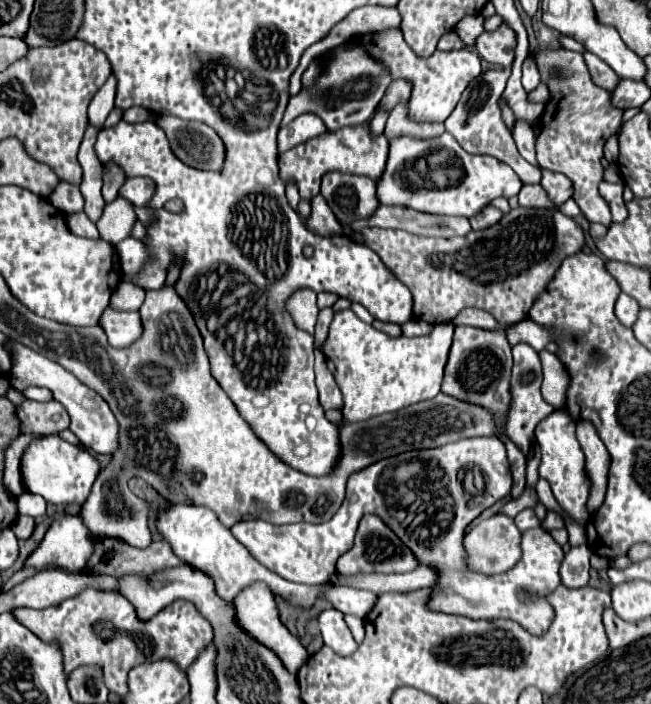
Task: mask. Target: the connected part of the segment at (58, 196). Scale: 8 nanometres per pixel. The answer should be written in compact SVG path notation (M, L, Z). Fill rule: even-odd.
M62 181L56 187L56 191L50 195L50 203L54 203L54 207L58 207L60 211L72 214L83 211L84 198L79 186Z

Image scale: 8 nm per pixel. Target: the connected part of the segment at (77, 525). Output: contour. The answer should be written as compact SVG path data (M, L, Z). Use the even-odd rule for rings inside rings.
M80 515L64 517L50 525L40 547L28 557L24 567L42 569L44 565L60 565L66 569L82 569L92 555L94 537L86 531Z

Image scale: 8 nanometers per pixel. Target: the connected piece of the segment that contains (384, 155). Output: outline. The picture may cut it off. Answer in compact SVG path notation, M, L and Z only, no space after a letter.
M368 123L362 127L348 127L342 131L320 135L318 139L310 139L306 145L290 149L280 155L280 179L284 183L296 183L300 197L310 201L320 193L322 177L330 171L350 173L350 175L364 175L372 181L380 181L388 161L388 139L386 137L372 137Z

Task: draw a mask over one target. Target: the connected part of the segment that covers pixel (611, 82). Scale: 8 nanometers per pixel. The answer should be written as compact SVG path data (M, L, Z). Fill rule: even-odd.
M584 53L584 59L586 59L586 65L590 67L590 75L594 75L594 83L598 83L600 87L608 89L608 91L614 91L620 83L620 77L612 71L612 67L608 67L602 59L598 59L594 53Z

